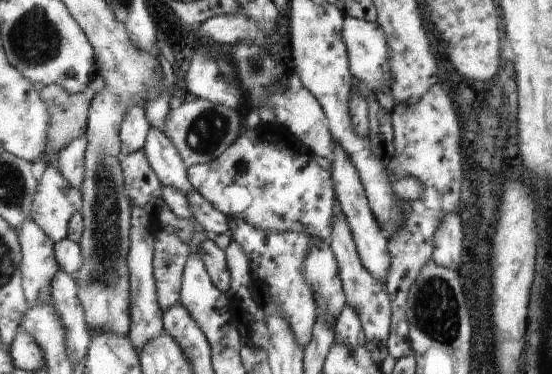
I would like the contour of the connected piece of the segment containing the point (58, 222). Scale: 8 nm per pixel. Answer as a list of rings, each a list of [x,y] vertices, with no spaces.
[[[54,163],[49,164],[38,181],[30,218],[56,244],[67,235],[69,220],[82,211],[82,204],[82,191],[69,185]]]

